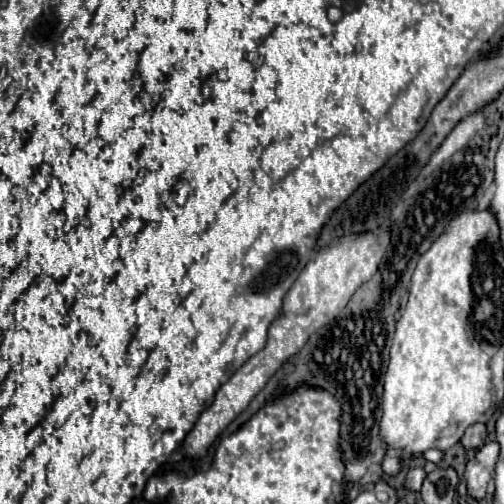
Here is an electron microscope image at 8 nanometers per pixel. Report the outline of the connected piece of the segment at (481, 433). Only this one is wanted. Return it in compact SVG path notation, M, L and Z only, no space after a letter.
M483 423L471 425L471 427L465 431L461 443L465 445L465 449L477 449L477 447L481 447L481 445L485 443L485 425L483 425Z

